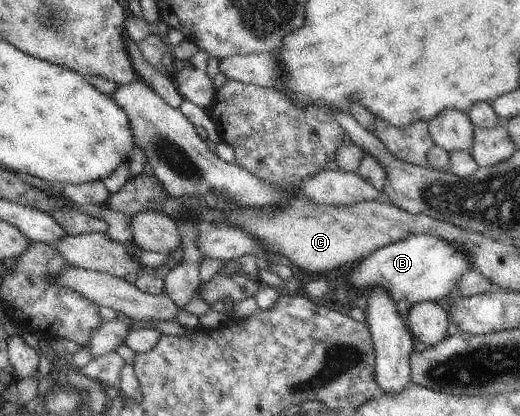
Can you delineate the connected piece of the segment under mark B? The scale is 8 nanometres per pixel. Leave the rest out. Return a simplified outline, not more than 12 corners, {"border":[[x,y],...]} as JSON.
{"border":[[415,234],[349,277],[410,306],[448,297],[471,269],[457,244]]}

